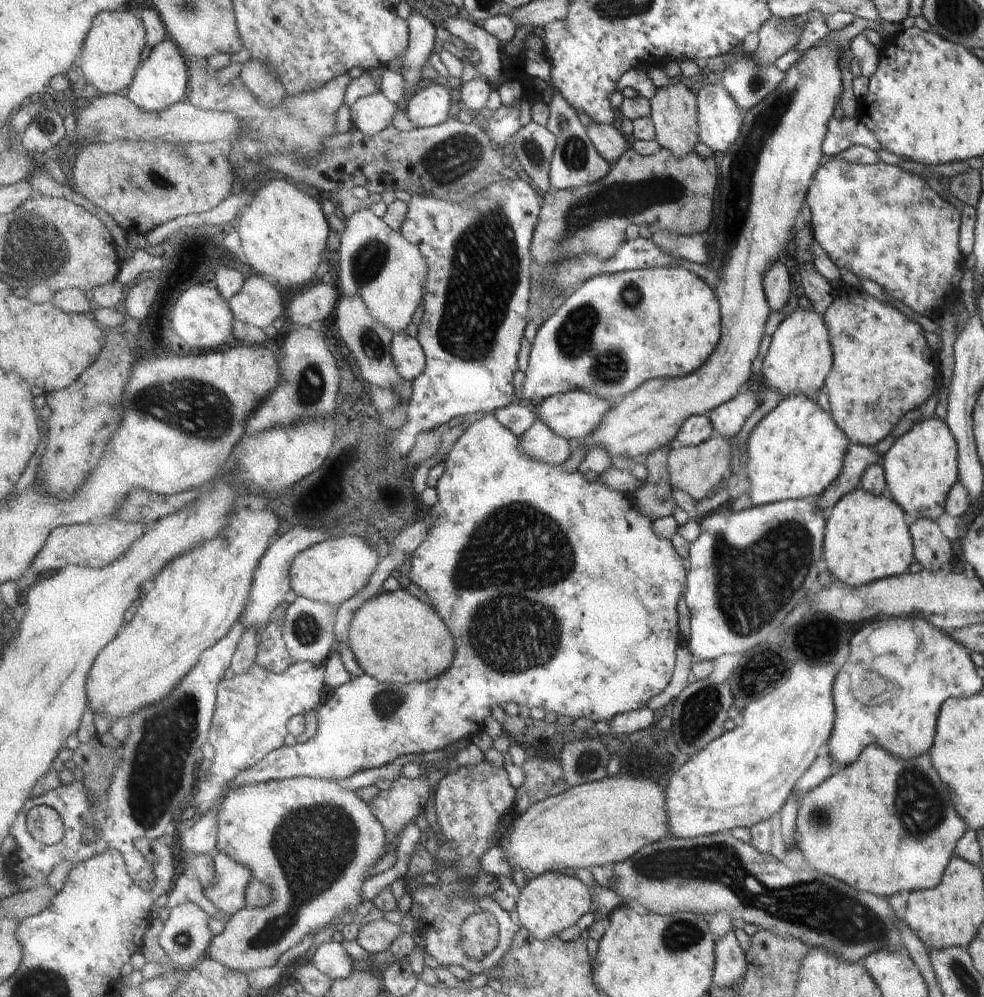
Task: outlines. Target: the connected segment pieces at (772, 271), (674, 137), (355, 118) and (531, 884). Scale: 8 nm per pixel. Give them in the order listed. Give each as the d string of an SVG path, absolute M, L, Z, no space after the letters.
M777 261L764 272L762 288L771 310L780 312L792 294L792 283L786 265Z
M669 82L657 90L651 102L654 110L652 118L657 126L659 144L663 148L672 150L680 158L686 158L688 154L695 152L698 144L698 128L696 128L698 110L692 89L682 82Z
M382 92L362 98L350 109L353 128L376 136L392 125L401 107Z
M552 871L527 882L517 900L517 912L523 926L531 930L540 940L548 940L562 934L567 928L578 924L594 906L593 889L580 878Z

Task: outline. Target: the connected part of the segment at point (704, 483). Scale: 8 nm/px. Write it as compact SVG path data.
M714 433L710 439L698 446L677 445L669 454L668 470L672 486L676 490L684 490L696 501L705 498L708 491L716 488L719 482L731 473L732 450L735 448L732 439Z

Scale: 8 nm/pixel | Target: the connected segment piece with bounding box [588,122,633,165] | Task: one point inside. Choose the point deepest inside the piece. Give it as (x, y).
(612, 145)

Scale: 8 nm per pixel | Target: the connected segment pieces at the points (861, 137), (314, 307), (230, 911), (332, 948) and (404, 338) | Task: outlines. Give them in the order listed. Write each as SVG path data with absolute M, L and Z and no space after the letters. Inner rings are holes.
M834 117L830 118L828 132L822 143L823 154L836 156L854 145L864 145L873 151L881 148L878 140L874 138L874 134L859 119L843 117L842 120L836 120Z
M337 282L334 284L312 284L299 290L287 307L287 319L299 326L313 326L324 323L332 316L332 310L337 308L342 297Z
M217 849L213 857L216 862L216 876L218 882L210 888L205 888L206 896L218 906L218 910L226 916L226 921L230 916L238 914L242 910L248 909L248 886L256 879L250 868L236 862L230 854Z
M332 940L317 948L312 962L336 981L350 978L354 974L354 960L343 942Z
M396 333L393 342L393 355L400 374L406 380L418 380L427 371L427 352L419 337Z

